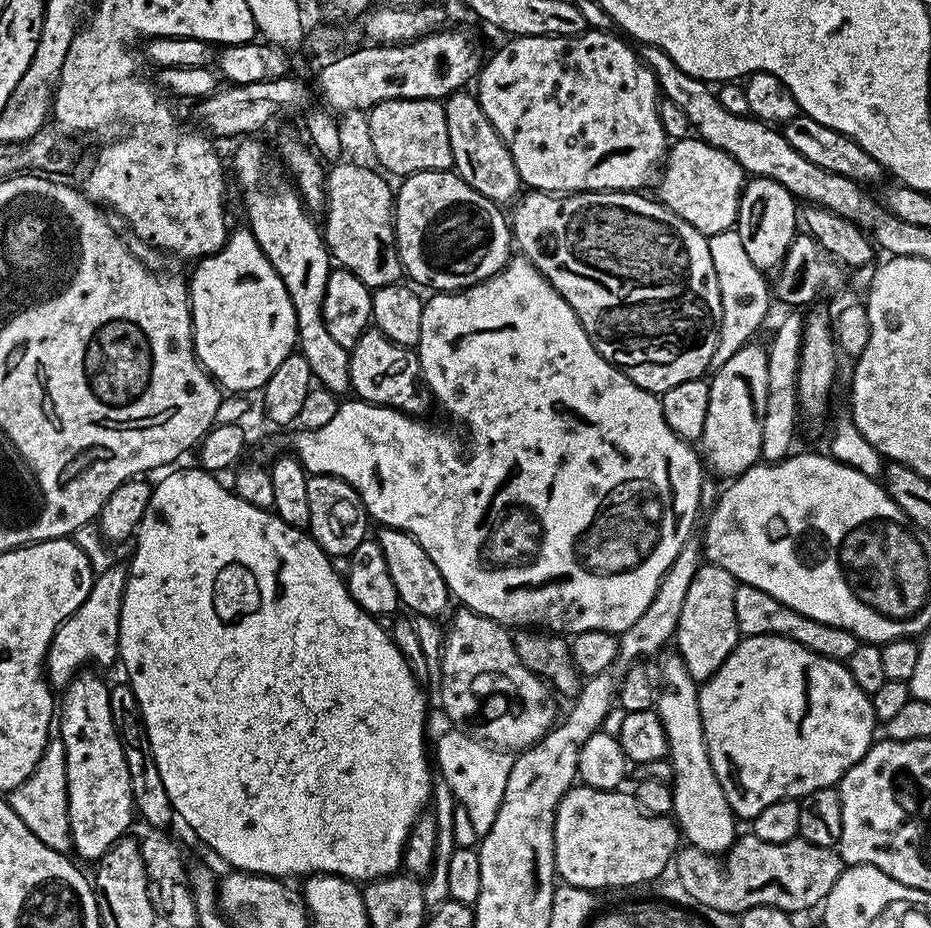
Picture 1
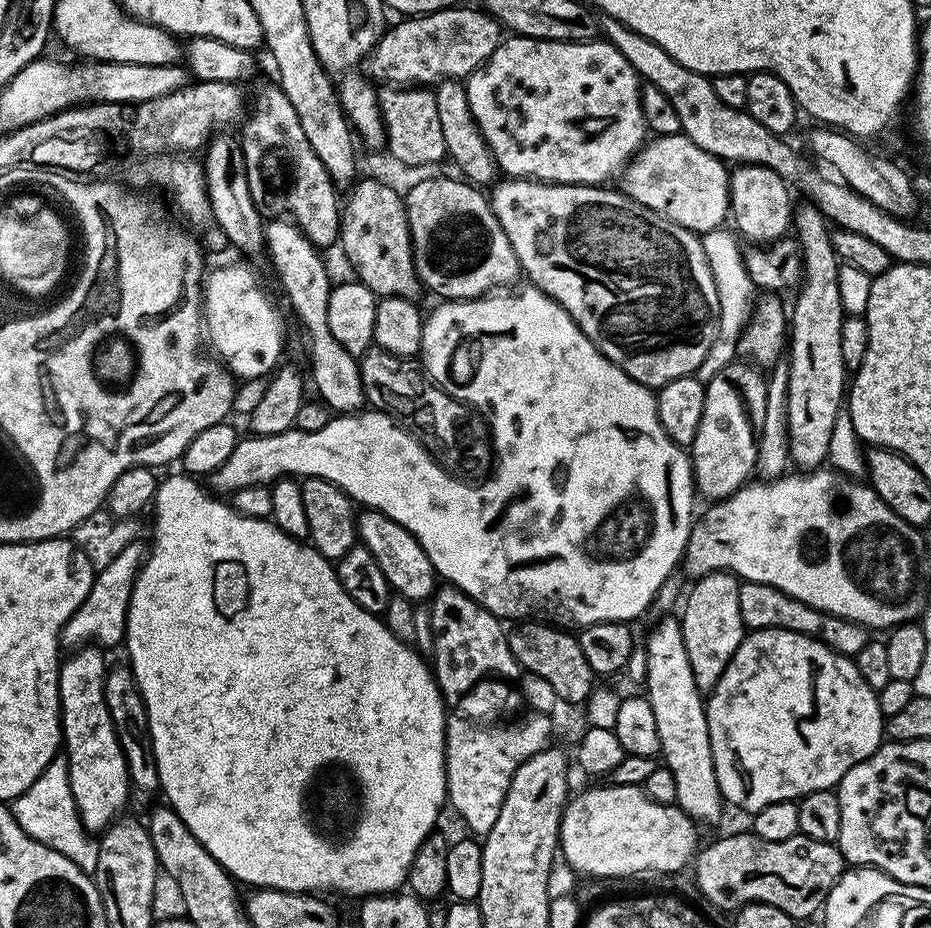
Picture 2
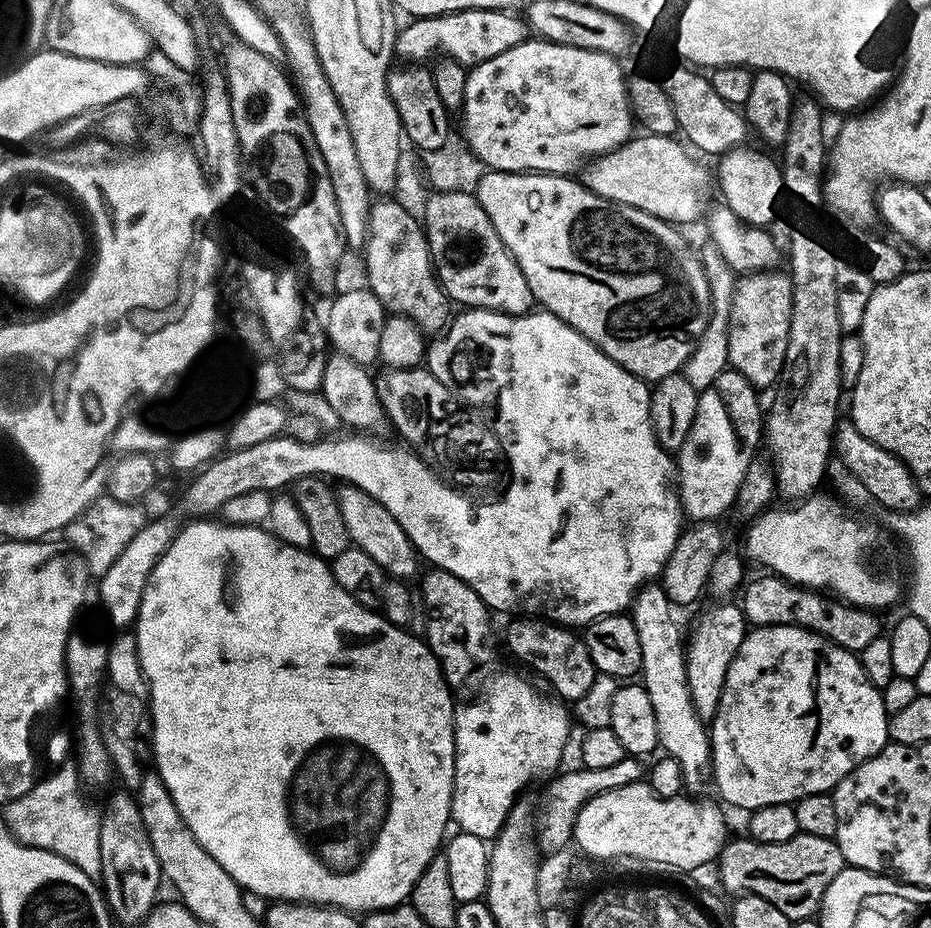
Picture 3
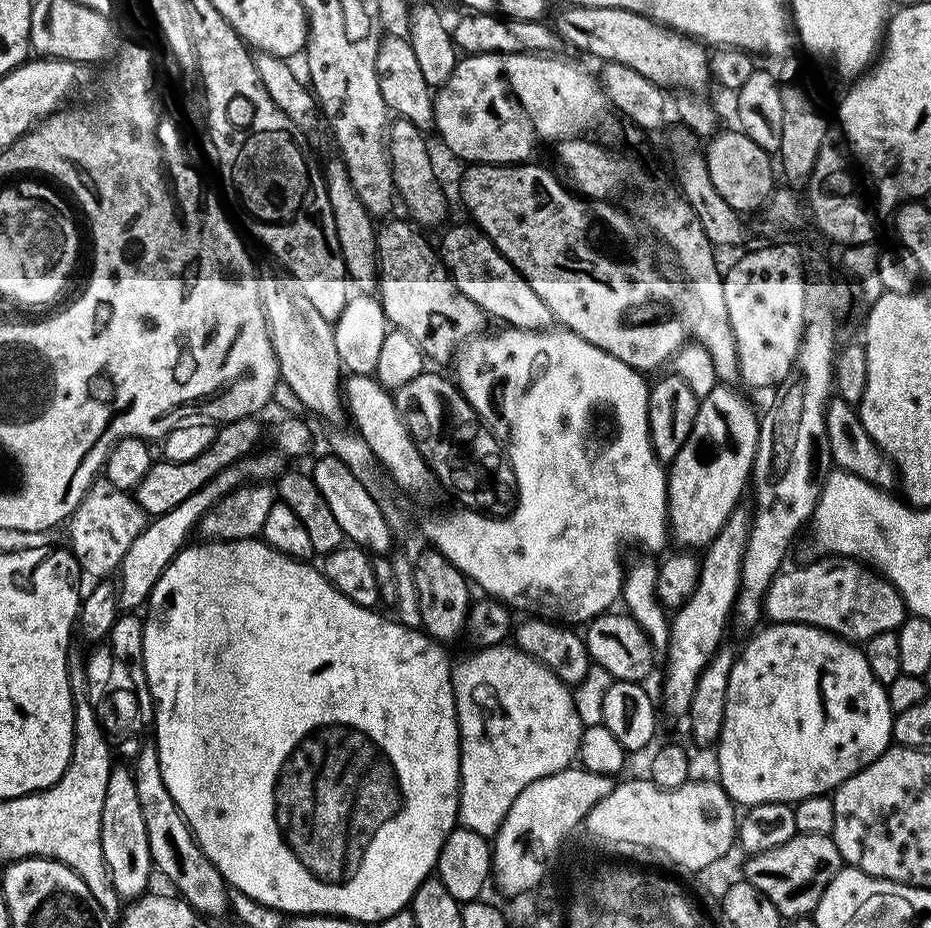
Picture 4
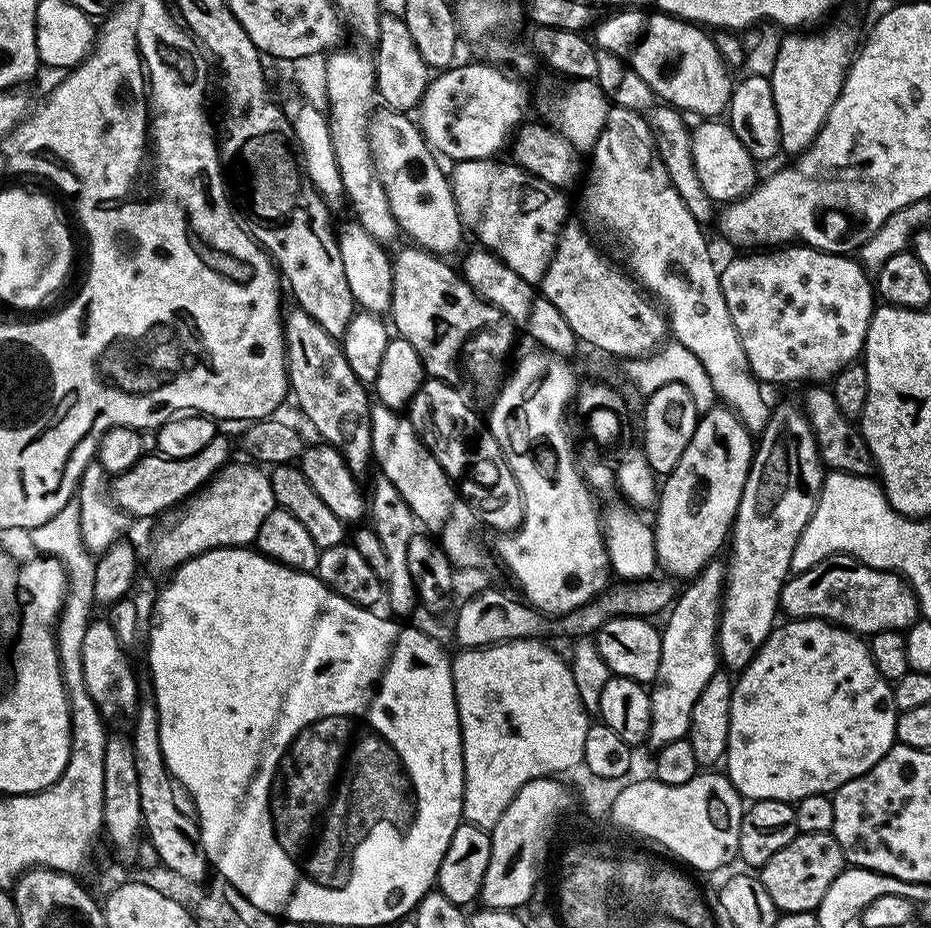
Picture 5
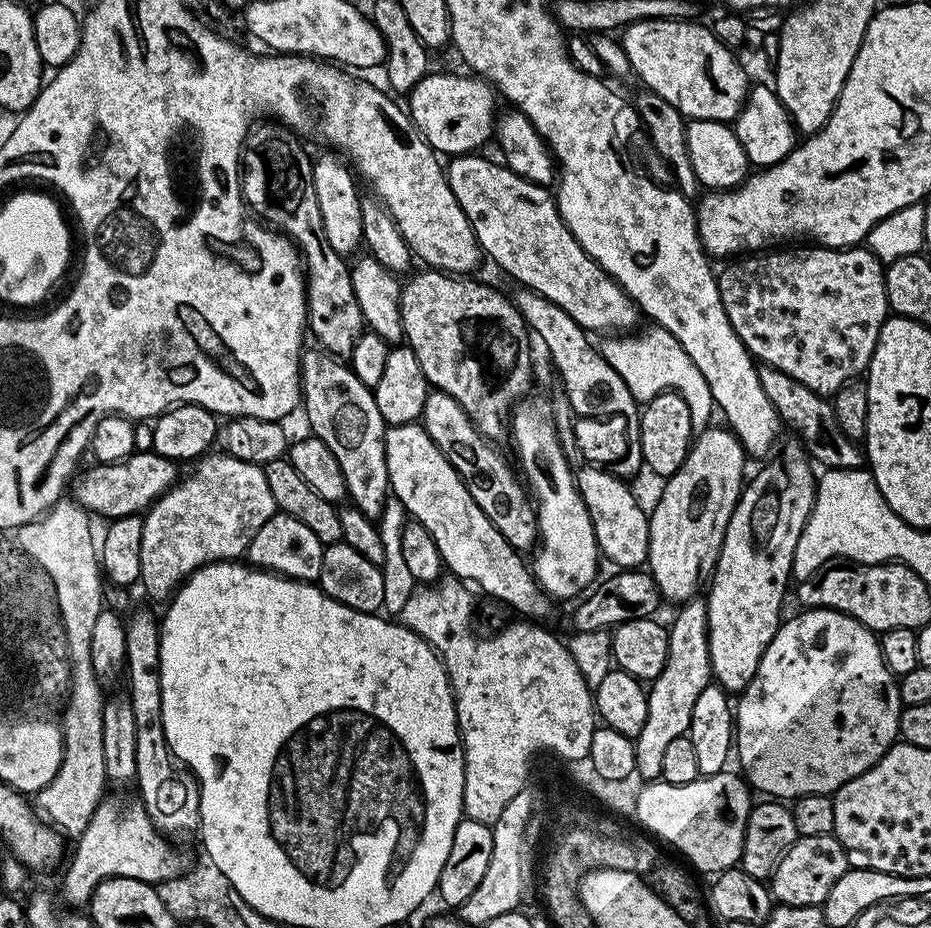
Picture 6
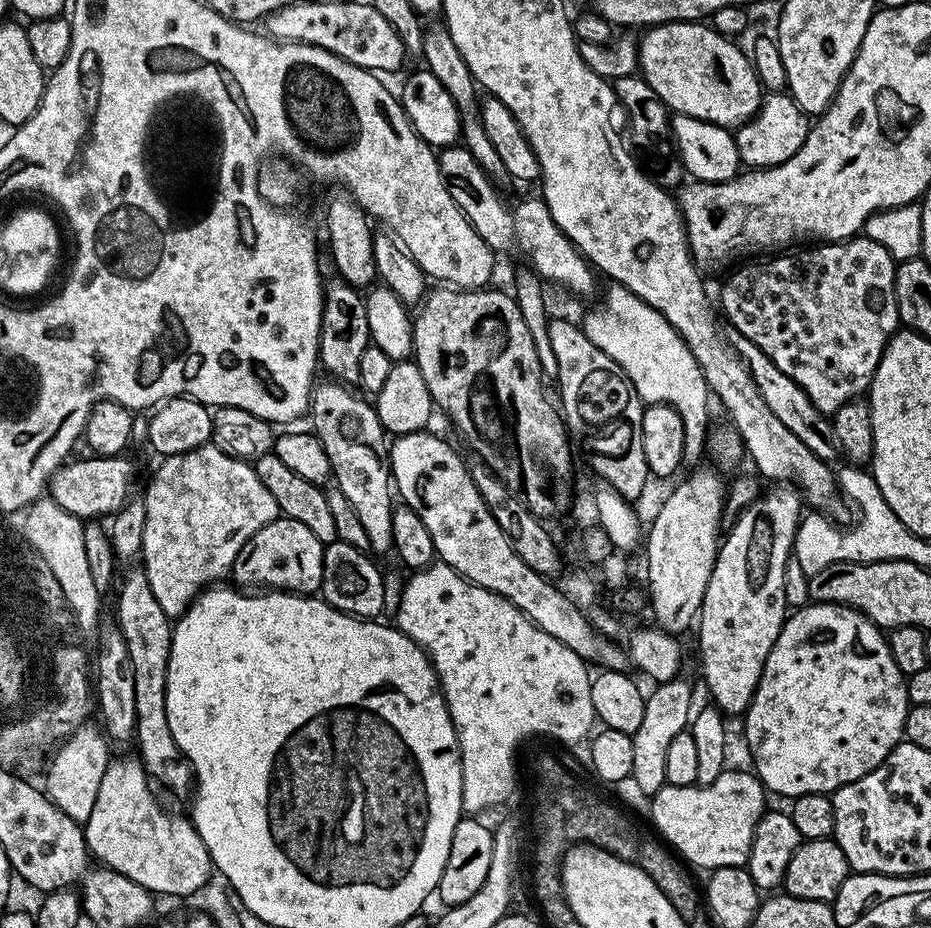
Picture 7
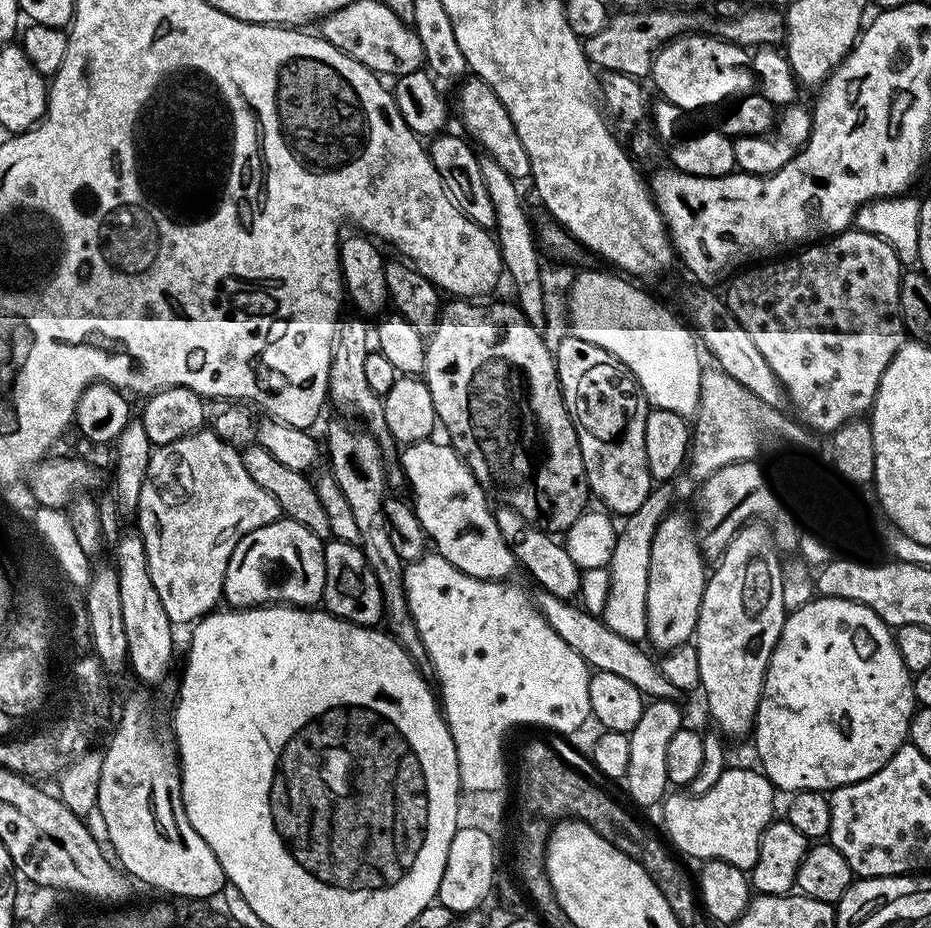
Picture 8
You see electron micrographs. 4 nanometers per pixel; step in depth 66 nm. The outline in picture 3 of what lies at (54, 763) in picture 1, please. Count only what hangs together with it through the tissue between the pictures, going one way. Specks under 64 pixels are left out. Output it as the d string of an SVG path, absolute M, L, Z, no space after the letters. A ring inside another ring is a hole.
M71 763L53 767L43 778L37 779L36 785L26 794L11 797L2 818L16 839L31 848L41 848L66 858L66 862L78 866L89 879L99 881L102 870L100 816L80 793L80 774L77 765Z

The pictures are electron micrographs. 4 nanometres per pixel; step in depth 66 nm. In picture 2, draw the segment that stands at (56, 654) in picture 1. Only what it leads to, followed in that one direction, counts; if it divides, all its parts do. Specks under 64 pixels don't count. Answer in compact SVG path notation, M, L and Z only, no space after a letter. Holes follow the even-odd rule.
M133 542L126 545L125 549L105 569L93 575L90 594L86 594L82 606L68 619L64 627L62 640L65 645L84 646L91 642L93 645L110 650L119 640L121 643L125 639L128 630L130 594L134 590L136 576L144 565L145 555L145 545Z

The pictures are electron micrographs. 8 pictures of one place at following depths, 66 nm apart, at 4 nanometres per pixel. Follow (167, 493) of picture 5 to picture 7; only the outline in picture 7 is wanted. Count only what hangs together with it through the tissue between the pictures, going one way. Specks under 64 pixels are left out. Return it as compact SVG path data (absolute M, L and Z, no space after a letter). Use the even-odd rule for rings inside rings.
M99 456L86 460L72 460L58 469L47 486L51 500L58 502L62 510L75 516L92 520L112 516L121 510L129 499L130 482L134 478L134 466L126 456Z

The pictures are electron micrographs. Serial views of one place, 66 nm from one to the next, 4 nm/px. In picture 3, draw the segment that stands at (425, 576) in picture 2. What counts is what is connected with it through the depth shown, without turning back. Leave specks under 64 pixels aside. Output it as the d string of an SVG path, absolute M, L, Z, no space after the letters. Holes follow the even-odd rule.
M341 483L339 487L335 489L336 501L342 510L342 522L346 522L349 541L355 547L366 550L366 554L370 554L370 558L374 558L374 562L378 562L378 566L383 568L389 577L403 582L410 581L412 575L417 575L418 553L402 526L390 514L390 510L386 510L382 502L366 494L366 490L345 483Z

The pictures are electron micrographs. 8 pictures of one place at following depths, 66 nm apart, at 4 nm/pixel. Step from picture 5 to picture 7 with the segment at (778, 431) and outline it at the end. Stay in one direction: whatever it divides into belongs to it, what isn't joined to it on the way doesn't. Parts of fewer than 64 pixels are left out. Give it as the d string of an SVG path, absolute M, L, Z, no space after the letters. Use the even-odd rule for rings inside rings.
M776 482L771 485L772 489L765 491L763 494L757 496L753 504L749 504L739 516L735 517L732 529L727 529L726 535L723 537L722 543L719 545L716 553L716 561L714 562L714 570L710 574L710 582L706 586L706 594L704 601L700 607L700 614L698 617L698 629L700 628L700 668L704 671L704 684L708 687L708 692L712 695L711 703L719 708L721 712L727 714L729 717L739 717L741 714L747 712L750 702L756 693L756 687L760 681L760 675L764 669L766 658L770 654L770 650L774 646L774 642L778 638L778 634L782 630L784 621L786 619L786 611L784 607L788 604L788 592L784 589L784 575L788 572L788 564L790 568L790 557L792 556L792 544L796 540L796 528L802 519L802 497L799 491L791 483Z

